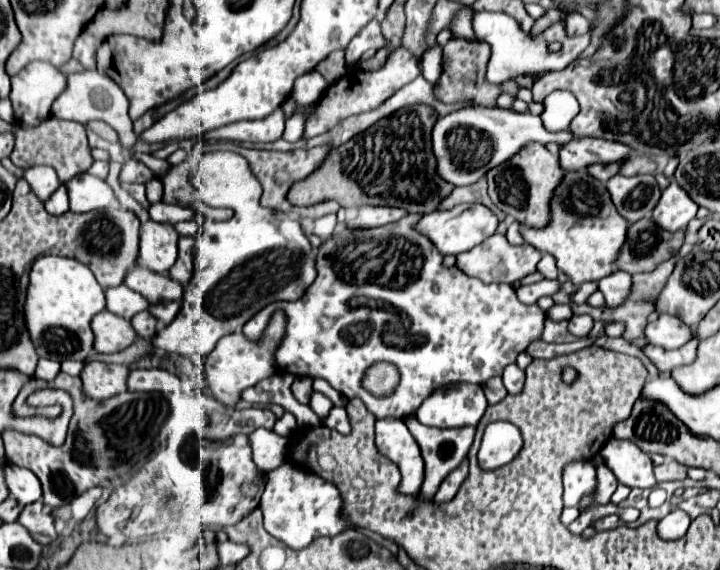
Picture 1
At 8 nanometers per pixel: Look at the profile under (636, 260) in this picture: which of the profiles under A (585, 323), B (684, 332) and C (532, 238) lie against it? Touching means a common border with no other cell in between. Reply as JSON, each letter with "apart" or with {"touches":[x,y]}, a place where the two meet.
{"A":"apart","B":"apart","C":{"touches":[621,246]}}

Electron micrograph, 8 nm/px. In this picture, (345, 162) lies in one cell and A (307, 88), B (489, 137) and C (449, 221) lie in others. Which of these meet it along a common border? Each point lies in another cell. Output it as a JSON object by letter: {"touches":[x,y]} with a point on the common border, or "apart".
{"A":"apart","B":{"touches":[435,157]},"C":{"touches":[430,211]}}

